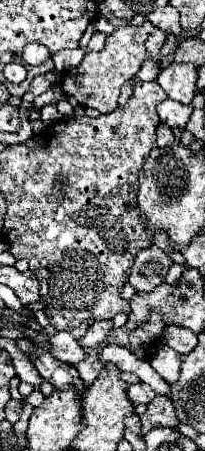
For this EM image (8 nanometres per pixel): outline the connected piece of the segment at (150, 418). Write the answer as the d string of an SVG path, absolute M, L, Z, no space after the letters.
M158 396L158 400L148 404L148 410L140 416L142 420L142 434L156 428L156 426L176 426L178 418L174 414L174 406L168 396Z

